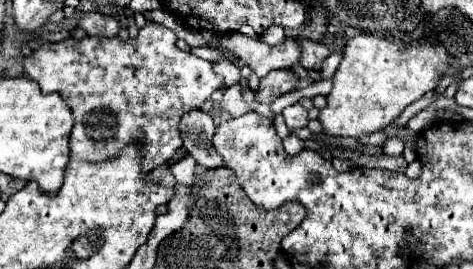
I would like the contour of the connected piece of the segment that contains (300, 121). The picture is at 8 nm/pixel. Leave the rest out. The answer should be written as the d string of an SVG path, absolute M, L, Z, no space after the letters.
M296 103L296 105L290 105L290 107L284 109L284 119L286 119L288 129L306 127L306 123L308 123L308 111L300 103Z

